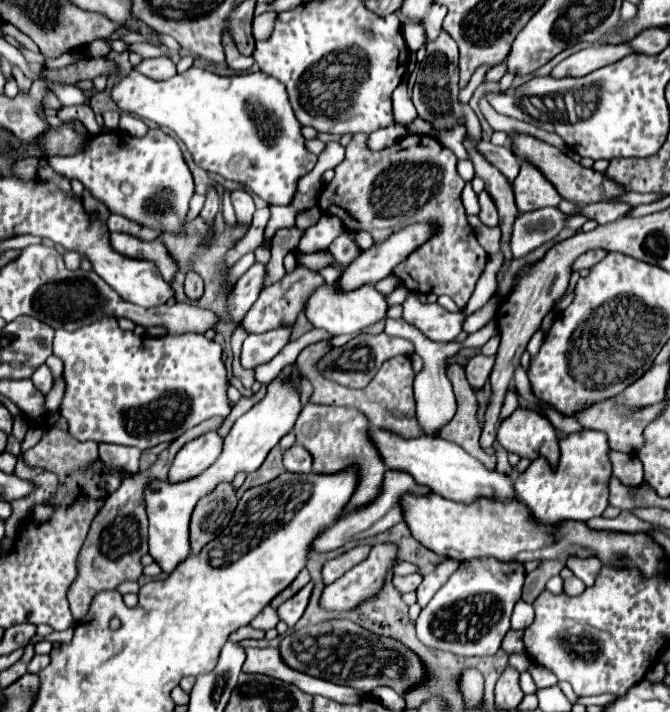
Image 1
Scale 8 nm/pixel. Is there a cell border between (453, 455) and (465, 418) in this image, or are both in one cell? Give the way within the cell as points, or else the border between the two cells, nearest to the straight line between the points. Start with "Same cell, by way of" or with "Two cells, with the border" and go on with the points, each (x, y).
Two cells, with the border (438, 436), (459, 445), (468, 455), (471, 455), (474, 459), (479, 459), (487, 468), (496, 468)

